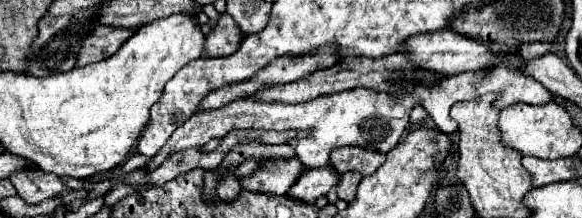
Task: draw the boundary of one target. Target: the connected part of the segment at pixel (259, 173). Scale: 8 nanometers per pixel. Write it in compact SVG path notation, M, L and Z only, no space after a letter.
M271 157L265 159L251 177L243 177L239 185L247 191L255 193L271 193L271 195L287 195L287 191L295 185L295 181L303 175L303 167L299 157L283 159L283 157Z

